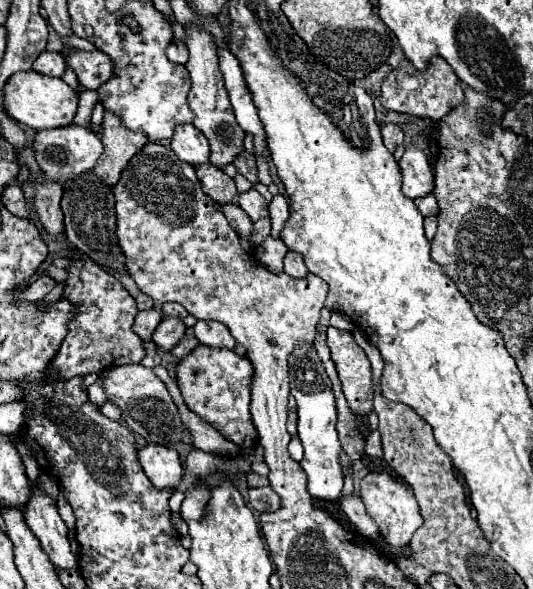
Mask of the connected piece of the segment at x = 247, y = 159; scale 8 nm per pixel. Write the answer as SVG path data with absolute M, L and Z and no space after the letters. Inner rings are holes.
M242 148L242 152L236 156L234 166L236 166L236 170L238 170L242 176L246 176L252 184L258 180L258 178L256 178L256 158L254 158L250 152L246 152L244 148Z

